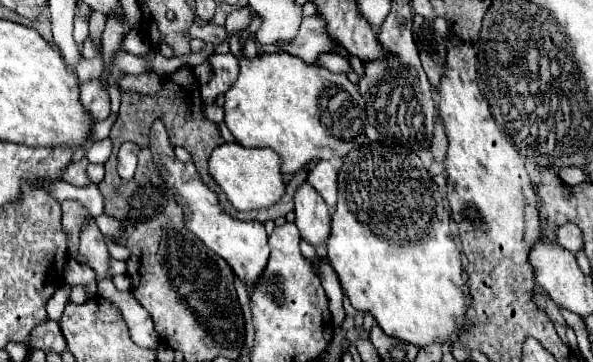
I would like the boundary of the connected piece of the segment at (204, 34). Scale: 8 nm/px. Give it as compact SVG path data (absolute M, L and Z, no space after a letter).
M193 24L186 32L189 38L199 38L199 40L209 40L213 44L219 44L219 42L225 42L229 40L229 34L225 32L225 28L219 28L215 24Z

